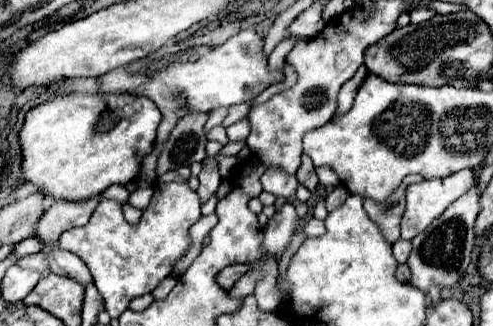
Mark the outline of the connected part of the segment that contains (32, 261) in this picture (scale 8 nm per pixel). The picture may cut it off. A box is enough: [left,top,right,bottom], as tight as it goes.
[17,253,49,275]

